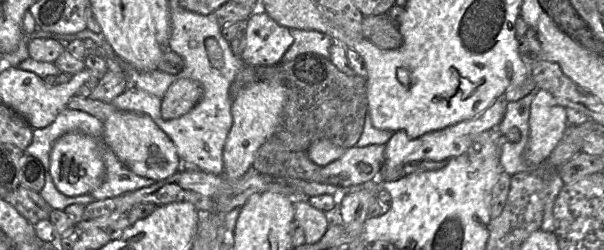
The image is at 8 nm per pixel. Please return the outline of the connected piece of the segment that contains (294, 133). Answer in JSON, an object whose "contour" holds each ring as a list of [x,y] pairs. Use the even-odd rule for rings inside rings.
{"contour":[[[314,53],[302,54],[291,61],[273,66],[242,63],[229,87],[231,101],[245,87],[259,81],[278,82],[285,86],[287,100],[275,133],[257,151],[251,171],[271,178],[326,183],[322,176],[322,167],[314,164],[307,157],[306,151],[314,142],[322,139],[345,149],[355,146],[368,109],[366,79],[344,74],[329,58]]]}

